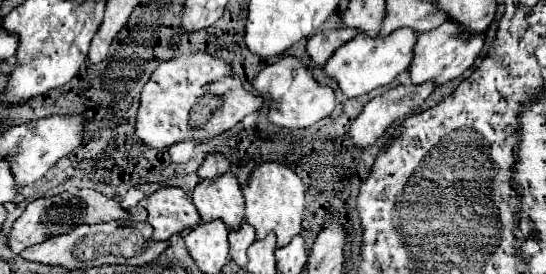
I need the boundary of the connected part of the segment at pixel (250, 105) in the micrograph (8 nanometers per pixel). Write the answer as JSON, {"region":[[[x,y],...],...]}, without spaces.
{"region":[[[190,53],[164,61],[142,89],[136,135],[150,149],[166,149],[180,141],[208,141],[232,129],[246,115],[262,107],[262,99],[250,95],[230,65],[208,53]]]}

